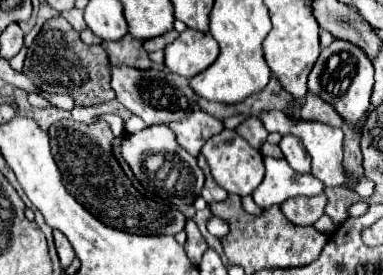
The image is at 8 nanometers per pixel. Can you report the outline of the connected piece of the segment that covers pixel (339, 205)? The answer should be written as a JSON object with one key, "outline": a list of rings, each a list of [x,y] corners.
{"outline":[[[338,185],[338,187],[326,187],[324,193],[328,195],[326,215],[328,215],[336,225],[346,219],[346,209],[348,209],[352,203],[358,203],[358,201],[360,201],[360,197],[358,197],[354,191],[350,191],[350,189],[342,187],[342,185]]]}

